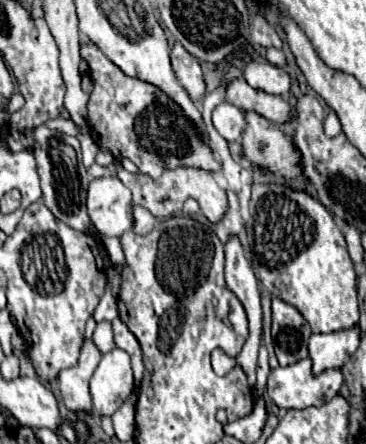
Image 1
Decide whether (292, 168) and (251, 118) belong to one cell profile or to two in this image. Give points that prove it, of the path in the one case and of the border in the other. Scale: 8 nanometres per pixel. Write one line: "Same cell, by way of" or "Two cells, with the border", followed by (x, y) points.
Same cell, by way of (276, 151)

